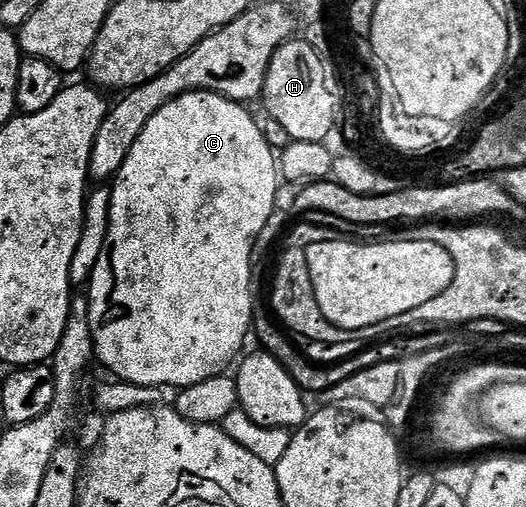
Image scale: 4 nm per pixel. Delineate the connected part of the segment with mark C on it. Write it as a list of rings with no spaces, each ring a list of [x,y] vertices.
[[[188,92],[179,98],[175,98],[171,102],[164,104],[155,114],[155,118],[151,118],[151,122],[147,122],[147,126],[143,126],[143,134],[139,134],[139,138],[135,142],[135,146],[131,146],[131,154],[127,154],[127,162],[123,162],[123,166],[117,172],[111,181],[113,193],[111,194],[111,210],[109,211],[109,229],[107,230],[107,242],[103,242],[103,254],[99,254],[99,262],[95,262],[95,270],[93,277],[89,279],[87,285],[87,295],[89,297],[89,316],[91,338],[93,339],[93,355],[96,363],[101,363],[109,372],[114,372],[118,381],[125,381],[141,387],[159,387],[162,389],[173,388],[172,390],[180,390],[182,388],[190,388],[199,382],[207,382],[207,378],[215,378],[222,375],[226,371],[225,368],[229,363],[232,365],[238,359],[237,351],[245,344],[245,339],[250,339],[251,329],[253,327],[253,310],[255,307],[255,299],[253,300],[253,247],[257,244],[257,239],[261,236],[261,231],[269,224],[269,219],[273,216],[273,207],[277,204],[277,180],[279,181],[279,160],[275,155],[275,150],[267,142],[267,138],[263,138],[263,134],[259,134],[259,126],[257,125],[254,113],[248,112],[244,103],[228,100],[214,92]]]

